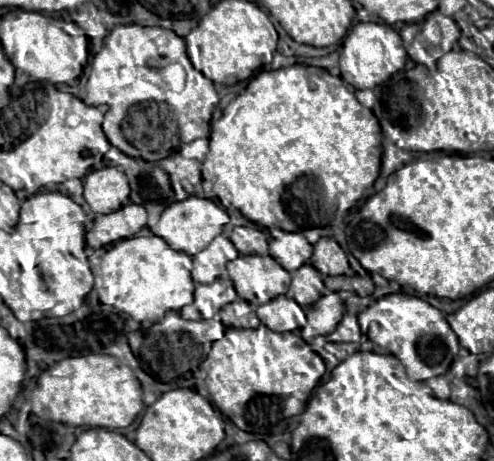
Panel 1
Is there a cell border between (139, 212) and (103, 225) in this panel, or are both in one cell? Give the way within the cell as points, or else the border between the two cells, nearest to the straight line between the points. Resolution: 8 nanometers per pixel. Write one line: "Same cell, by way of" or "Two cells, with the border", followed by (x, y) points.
Same cell, by way of (130, 232), (124, 226)

